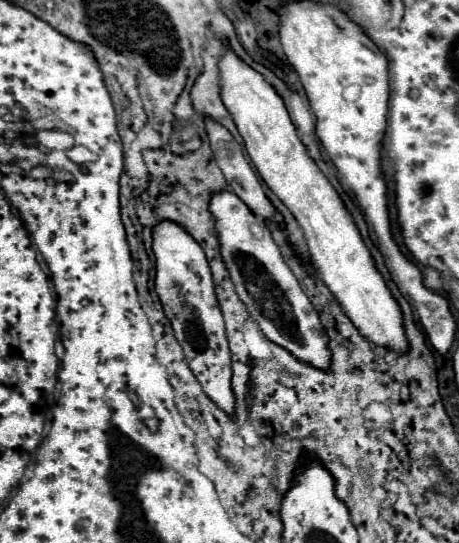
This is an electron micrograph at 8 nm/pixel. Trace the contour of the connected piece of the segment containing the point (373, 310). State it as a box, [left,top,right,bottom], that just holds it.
[219,52,407,354]

